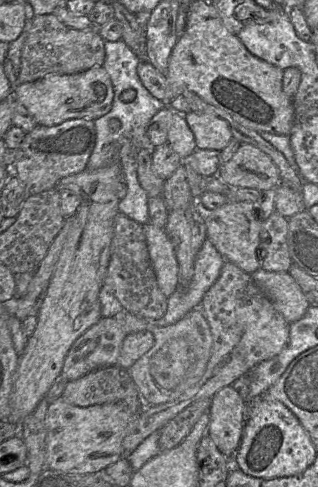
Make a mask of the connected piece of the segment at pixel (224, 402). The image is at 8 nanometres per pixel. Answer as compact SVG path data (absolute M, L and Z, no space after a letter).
M233 386L220 389L211 399L208 434L226 457L238 449L246 421L247 402Z

